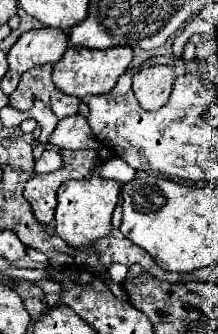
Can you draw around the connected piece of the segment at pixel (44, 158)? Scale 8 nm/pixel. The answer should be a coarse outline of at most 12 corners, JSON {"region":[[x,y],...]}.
{"region":[[45,150],[35,162],[37,174],[61,168],[61,156]]}

